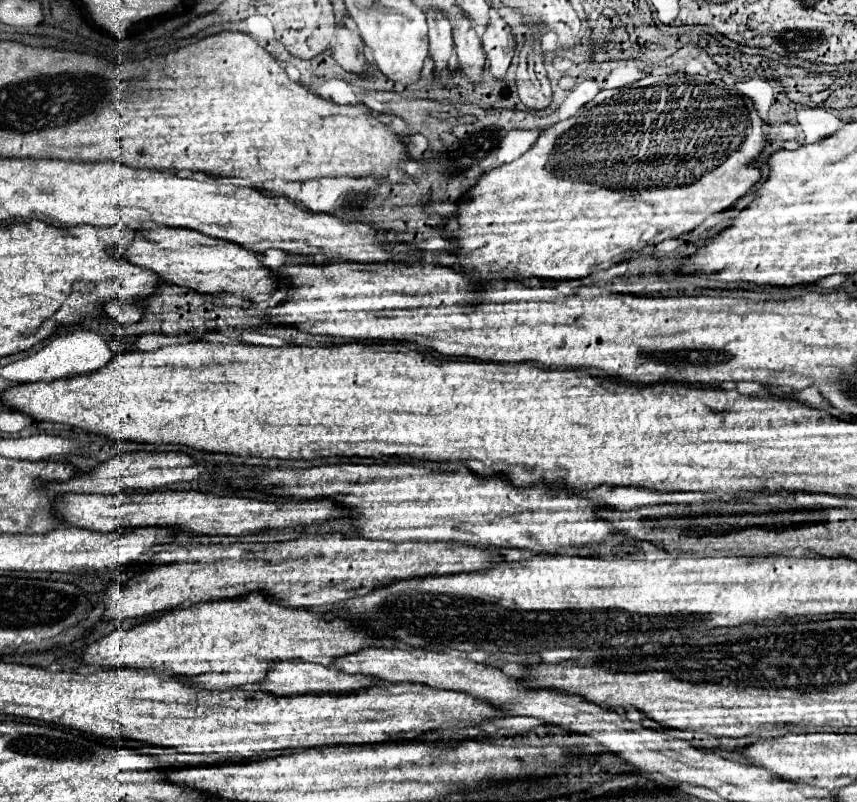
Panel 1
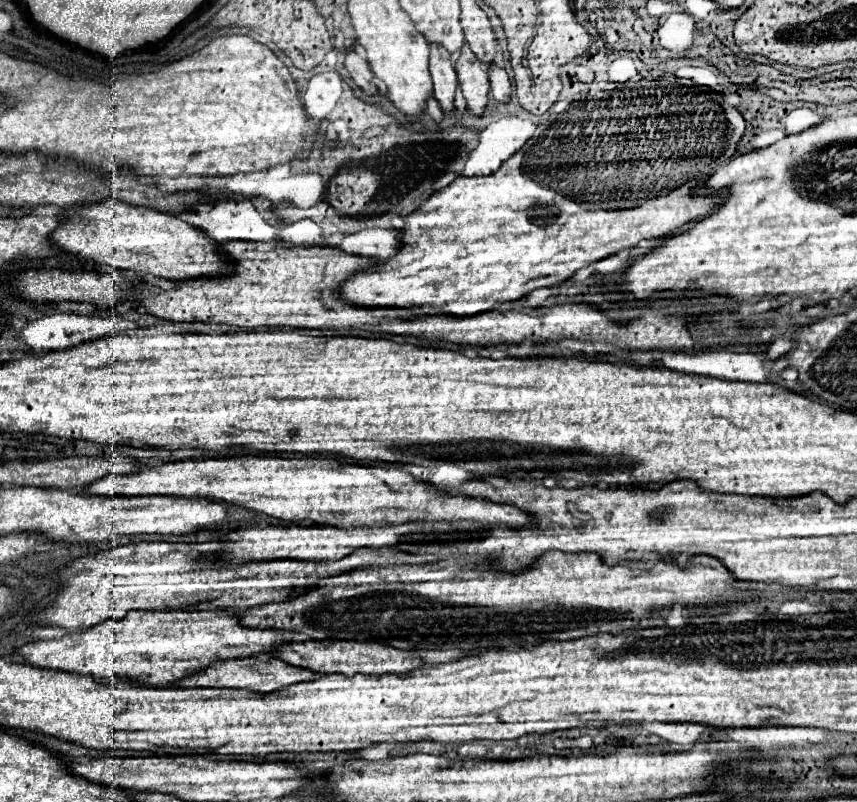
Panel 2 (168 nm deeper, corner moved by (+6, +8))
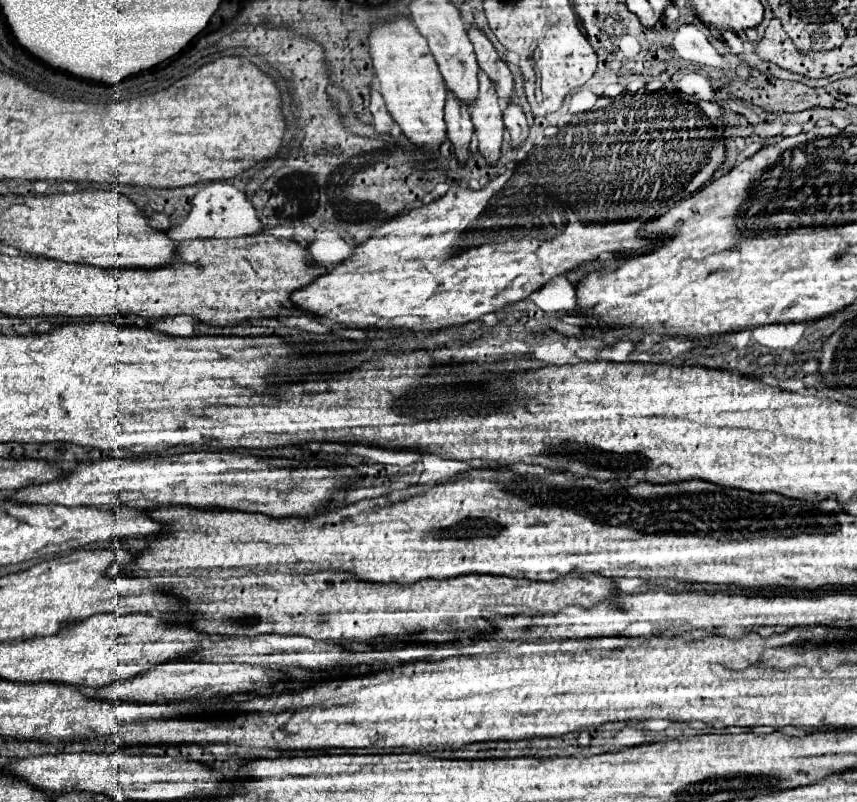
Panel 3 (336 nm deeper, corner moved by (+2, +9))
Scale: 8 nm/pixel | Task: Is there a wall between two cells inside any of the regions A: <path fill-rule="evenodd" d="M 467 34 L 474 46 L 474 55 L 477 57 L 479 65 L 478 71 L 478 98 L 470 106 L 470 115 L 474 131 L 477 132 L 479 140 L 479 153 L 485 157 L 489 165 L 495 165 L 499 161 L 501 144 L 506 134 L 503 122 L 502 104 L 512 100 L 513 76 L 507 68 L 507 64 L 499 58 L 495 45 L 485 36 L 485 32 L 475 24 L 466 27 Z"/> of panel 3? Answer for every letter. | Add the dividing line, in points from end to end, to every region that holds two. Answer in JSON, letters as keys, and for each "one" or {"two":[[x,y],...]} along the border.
{"A":{"two":[[480,68],[490,80],[501,104]]}}

